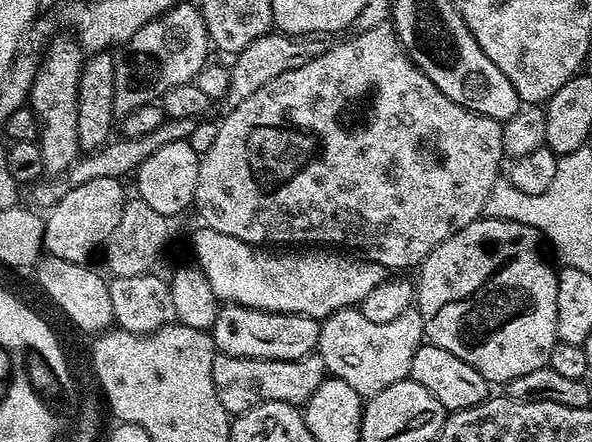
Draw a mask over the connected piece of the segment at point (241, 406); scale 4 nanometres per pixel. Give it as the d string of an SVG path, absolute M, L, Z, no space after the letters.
M219 353L212 356L214 393L218 401L222 401L222 409L226 409L232 417L245 415L263 403L285 403L291 407L303 408L325 377L324 362L318 353L298 357L294 361L243 359Z

